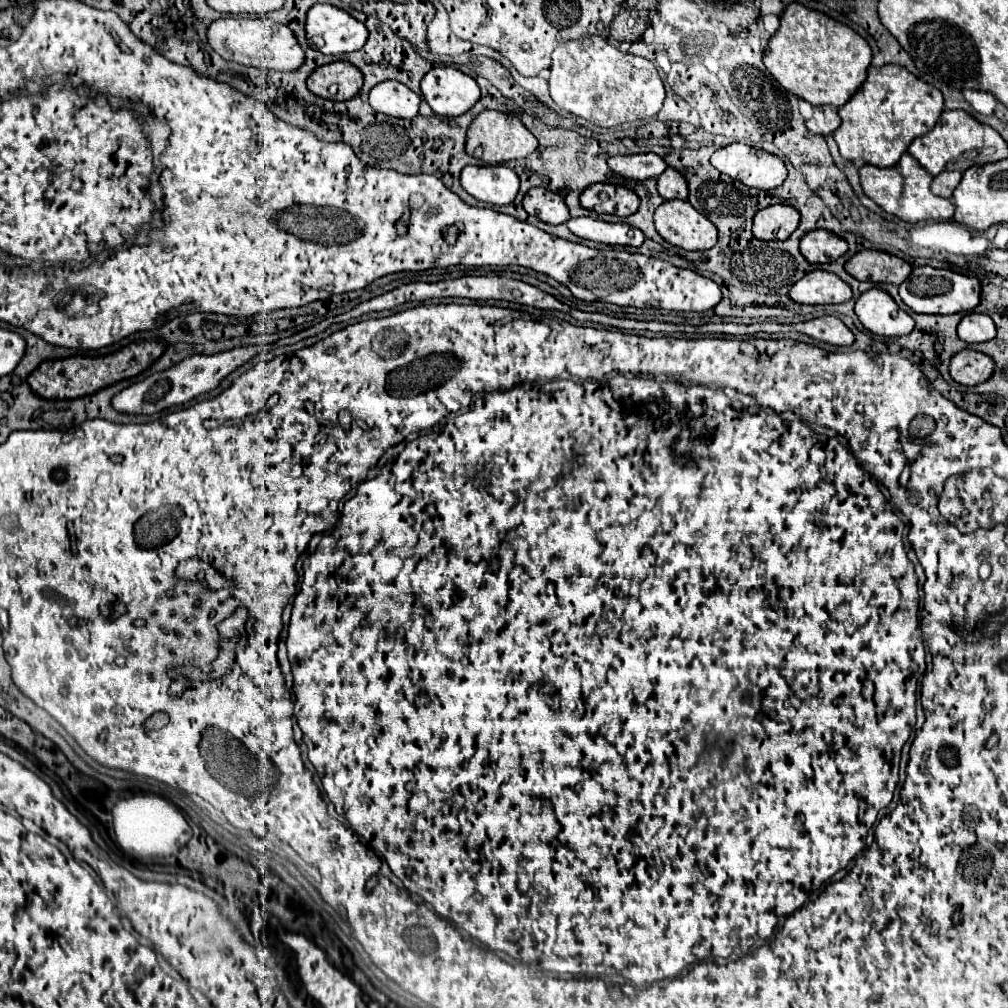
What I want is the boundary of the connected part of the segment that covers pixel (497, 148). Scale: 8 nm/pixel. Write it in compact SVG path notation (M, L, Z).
M483 111L471 121L471 125L467 129L465 151L469 155L479 157L487 165L517 161L517 159L523 159L523 157L531 155L535 149L537 149L535 135L515 115L507 115L507 113L501 113L501 111Z

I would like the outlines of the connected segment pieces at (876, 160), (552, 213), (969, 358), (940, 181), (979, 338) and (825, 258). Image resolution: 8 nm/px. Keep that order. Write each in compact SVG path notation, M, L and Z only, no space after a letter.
M901 65L869 67L865 83L839 107L841 125L833 133L839 151L849 161L863 161L875 167L893 167L911 141L935 127L943 111L943 95L933 85L917 79Z
M545 187L529 189L523 197L523 209L529 215L535 215L549 225L559 225L569 221L569 209L563 197Z
M963 349L953 355L949 373L953 381L973 387L987 381L993 375L993 359L989 359L985 353Z
M943 171L939 173L933 183L931 183L931 191L937 195L937 197L945 197L945 199L951 199L955 187L959 185L961 181L961 173L959 171Z
M969 313L961 319L957 327L957 335L965 343L983 343L995 337L995 323L989 315Z
M815 229L803 235L799 249L809 263L829 263L843 257L849 247L845 239L833 235L831 231Z

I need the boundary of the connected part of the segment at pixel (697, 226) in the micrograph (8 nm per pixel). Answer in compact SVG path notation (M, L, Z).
M671 199L655 209L655 229L671 245L685 251L705 251L717 243L715 225L689 201Z

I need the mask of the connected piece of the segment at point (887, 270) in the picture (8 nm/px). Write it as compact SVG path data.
M863 249L845 263L845 271L859 281L901 285L907 279L907 275L911 273L911 265L907 261L903 261L895 255L883 253L883 251Z

